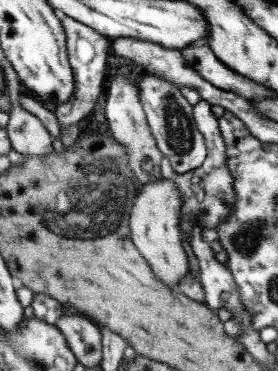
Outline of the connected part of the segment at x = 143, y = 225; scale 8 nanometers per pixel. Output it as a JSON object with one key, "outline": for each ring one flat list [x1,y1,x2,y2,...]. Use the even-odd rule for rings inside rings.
{"outline":[[164,178,154,179,152,183,148,183,148,185,144,185,138,189,137,196,132,203,132,208,128,216,129,237,132,244,136,247,140,256,148,263,156,279,174,292,176,292,175,286,184,279,188,269,186,254,182,249,179,239,180,233,178,231,179,212,181,210,180,197,181,195,175,184,172,183,172,180]]}

